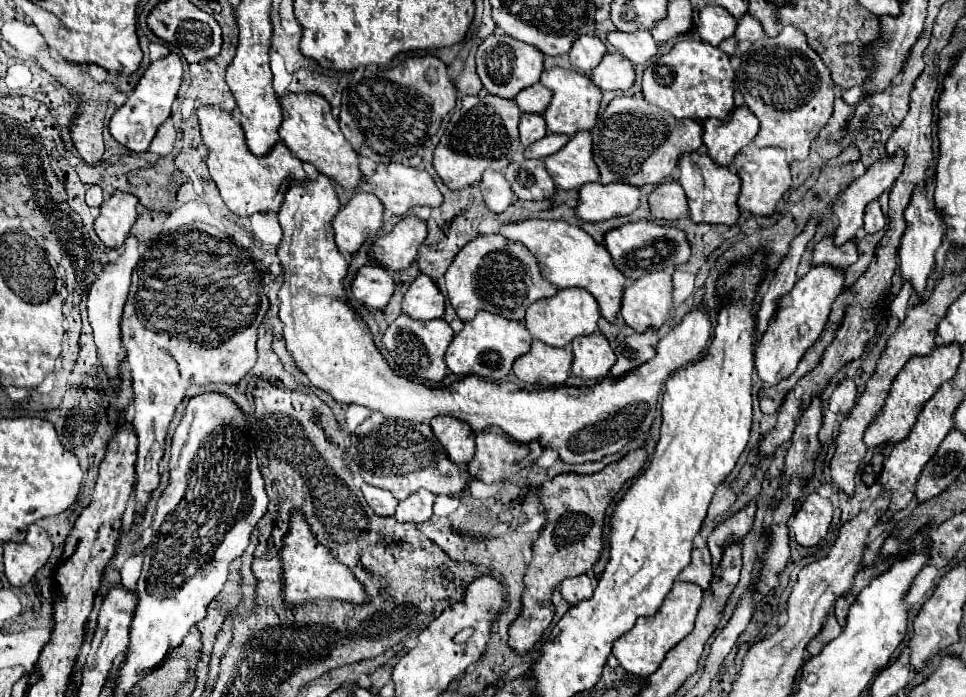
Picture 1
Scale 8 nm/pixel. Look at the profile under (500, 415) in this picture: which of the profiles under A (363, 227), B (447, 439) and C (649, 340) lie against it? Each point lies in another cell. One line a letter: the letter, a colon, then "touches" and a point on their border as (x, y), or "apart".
A: touches (333, 233)
B: touches (454, 417)
C: touches (639, 365)

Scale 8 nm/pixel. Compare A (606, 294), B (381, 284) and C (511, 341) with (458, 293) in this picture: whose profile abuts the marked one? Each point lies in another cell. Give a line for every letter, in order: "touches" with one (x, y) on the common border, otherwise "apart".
A: touches (533, 256)
B: apart
C: touches (496, 315)

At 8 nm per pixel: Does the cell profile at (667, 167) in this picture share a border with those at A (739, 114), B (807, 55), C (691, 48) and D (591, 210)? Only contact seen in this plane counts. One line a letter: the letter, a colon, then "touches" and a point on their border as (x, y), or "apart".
A: touches (702, 135)
B: apart
C: touches (669, 111)
D: touches (619, 181)

